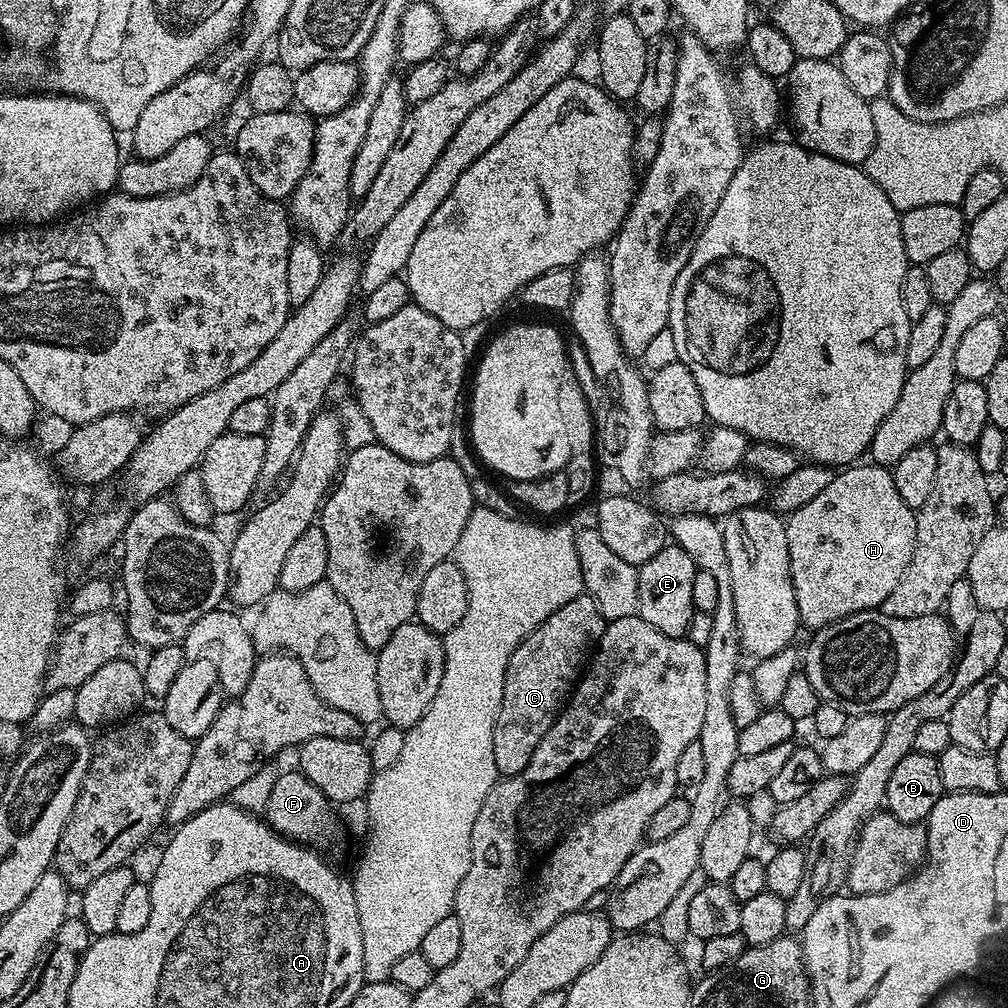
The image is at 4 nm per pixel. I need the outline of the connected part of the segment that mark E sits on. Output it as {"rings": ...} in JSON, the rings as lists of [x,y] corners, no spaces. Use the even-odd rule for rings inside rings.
{"rings":[[[669,542],[662,550],[658,550],[658,554],[654,554],[654,558],[650,558],[650,562],[639,565],[638,571],[640,574],[638,578],[638,606],[640,607],[638,615],[646,622],[650,622],[650,626],[654,626],[654,630],[662,630],[662,634],[687,637],[690,618],[694,611],[692,606],[694,574],[698,571],[690,554],[686,554],[686,550],[682,550],[674,542]]]}

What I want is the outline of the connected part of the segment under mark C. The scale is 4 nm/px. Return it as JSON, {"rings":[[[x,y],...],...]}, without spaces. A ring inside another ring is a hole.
{"rings":[[[582,594],[574,598],[574,602],[566,602],[546,622],[542,622],[515,648],[507,663],[506,679],[503,683],[502,706],[499,708],[498,718],[494,726],[494,764],[497,775],[501,777],[513,776],[521,773],[530,762],[538,743],[545,736],[550,726],[559,716],[577,680],[572,672],[582,672],[589,659],[590,650],[595,649],[604,632],[605,618],[594,606],[594,598]]]}

